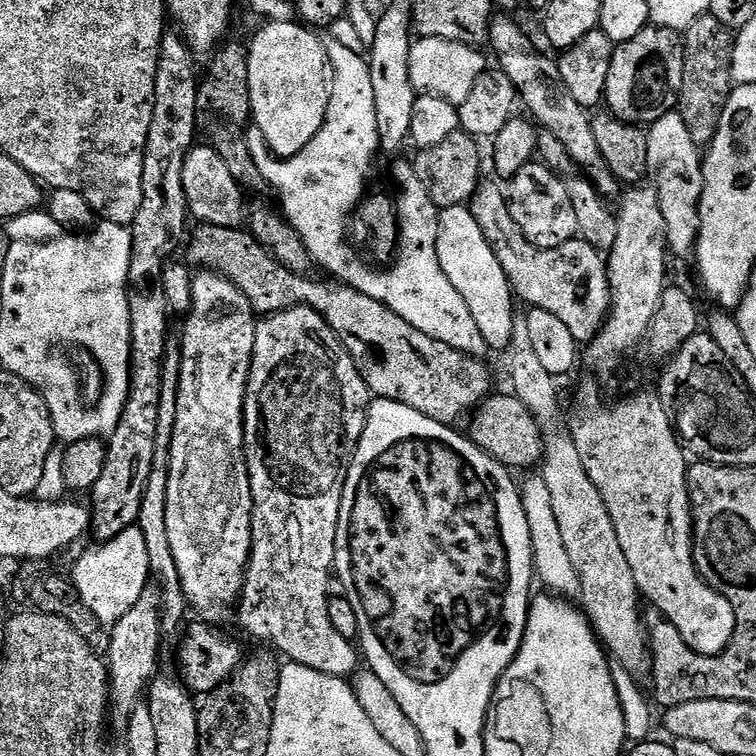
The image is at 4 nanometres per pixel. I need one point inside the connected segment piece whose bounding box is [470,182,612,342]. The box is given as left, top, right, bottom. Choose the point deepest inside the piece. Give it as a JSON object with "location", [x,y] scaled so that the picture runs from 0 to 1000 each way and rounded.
{"location":[755,372]}

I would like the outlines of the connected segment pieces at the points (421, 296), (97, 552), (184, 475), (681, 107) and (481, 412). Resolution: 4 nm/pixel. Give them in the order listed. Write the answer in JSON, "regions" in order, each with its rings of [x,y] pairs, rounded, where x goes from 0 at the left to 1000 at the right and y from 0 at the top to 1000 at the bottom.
{"regions":[[[[438,50],[429,53],[429,65],[434,69],[440,98],[437,140],[426,172],[415,177],[413,187],[396,204],[372,209],[356,198],[354,189],[347,183],[347,172],[329,168],[325,181],[337,218],[364,258],[370,258],[369,274],[398,312],[414,345],[422,353],[425,349],[435,360],[430,360],[435,366],[505,399],[521,410],[521,415],[542,426],[548,437],[558,437],[558,442],[569,442],[569,447],[579,447],[579,452],[590,452],[590,458],[619,471],[644,472],[648,462],[627,426],[627,415],[622,415],[622,405],[611,399],[611,389],[601,384],[601,373],[590,368],[579,347],[577,321],[583,276],[569,262],[544,216],[524,222],[529,255],[521,259],[526,332],[517,351],[520,354],[515,360],[496,360],[489,351],[476,345],[470,333],[472,329],[463,321],[466,283],[484,258],[481,247],[487,243],[492,216],[497,212],[497,201],[504,200],[500,151],[495,146],[495,108],[489,108],[485,78],[475,67]]],[[[183,696],[161,701],[149,714],[140,714],[126,721],[118,730],[111,730],[101,741],[93,755],[95,774],[103,780],[108,796],[130,817],[132,824],[147,828],[168,812],[188,791],[188,780],[197,776],[201,755],[198,733],[193,733],[193,710]]],[[[265,357],[254,366],[255,402],[243,425],[243,447],[237,451],[241,468],[241,489],[238,491],[238,511],[235,513],[235,548],[230,558],[230,574],[225,606],[222,607],[222,643],[220,646],[220,701],[224,702],[225,728],[230,731],[230,743],[235,747],[235,765],[241,770],[243,792],[249,795],[253,808],[266,810],[269,819],[287,823],[296,815],[302,803],[313,798],[323,779],[323,759],[328,755],[328,735],[333,731],[333,649],[331,648],[331,627],[328,607],[323,603],[323,528],[328,496],[336,468],[336,447],[339,446],[340,414],[333,411],[328,390],[310,373],[292,365],[284,357]]],[[[939,19],[926,21],[905,38],[905,102],[897,128],[897,147],[907,161],[913,180],[927,193],[940,192],[950,172],[950,161],[968,124],[968,60],[970,38],[955,34]]],[[[681,521],[656,522],[647,522],[646,528],[623,546],[624,562],[619,566],[620,574],[618,573],[623,586],[668,620],[704,619],[708,614],[710,618],[717,608],[714,561],[704,550],[704,544]]]]}

